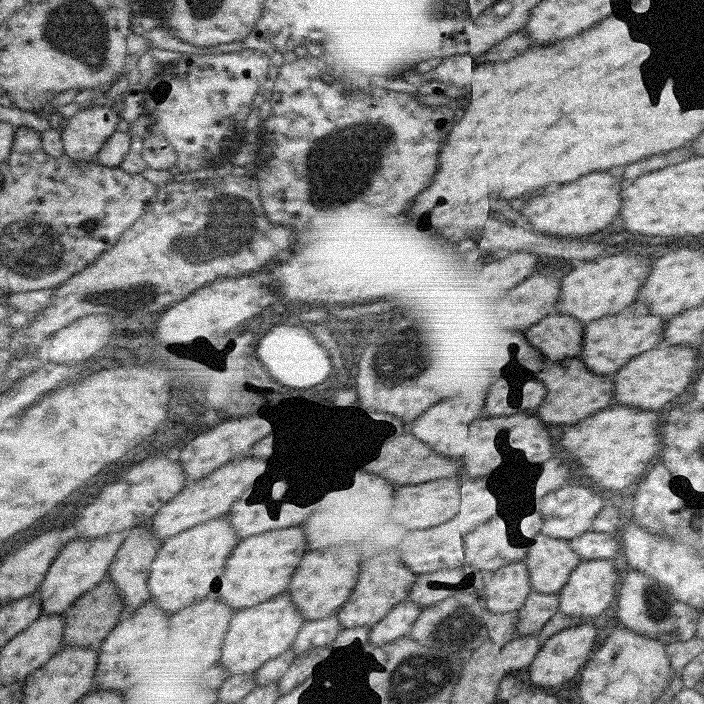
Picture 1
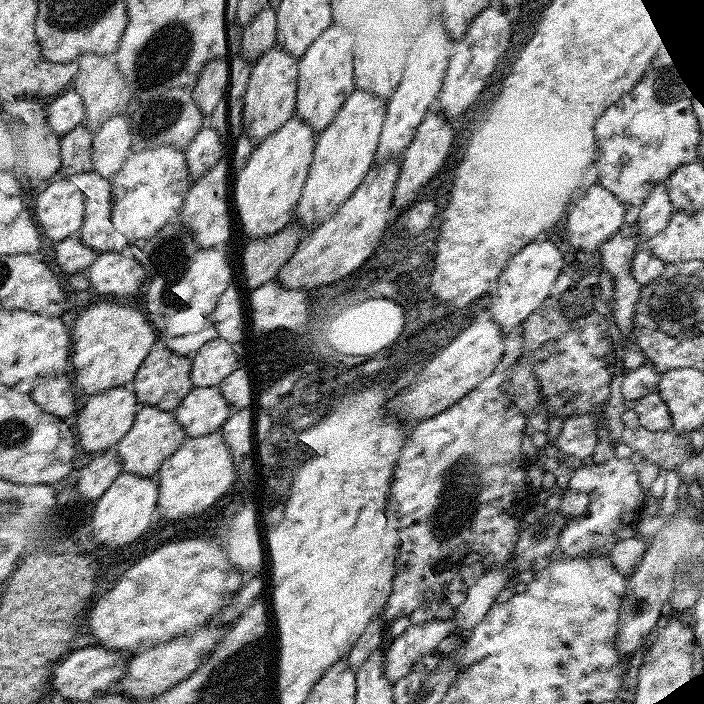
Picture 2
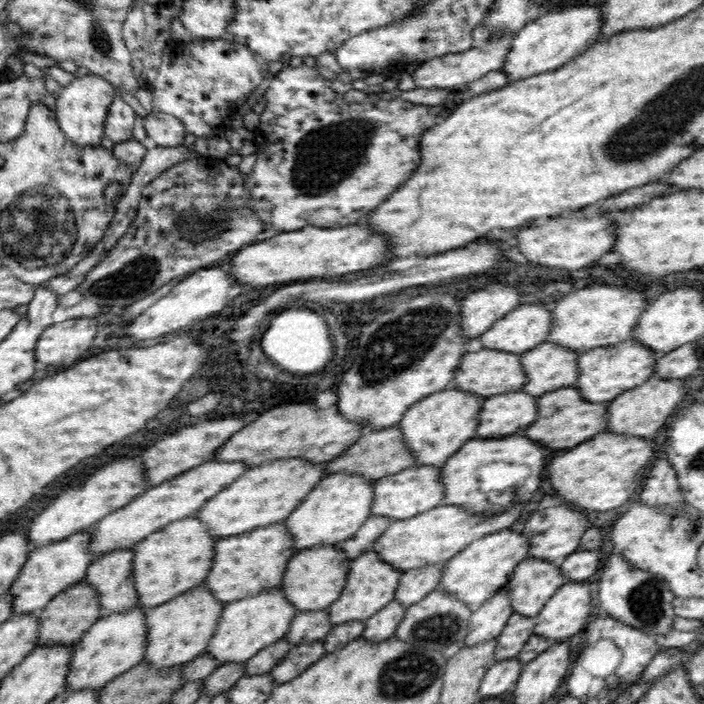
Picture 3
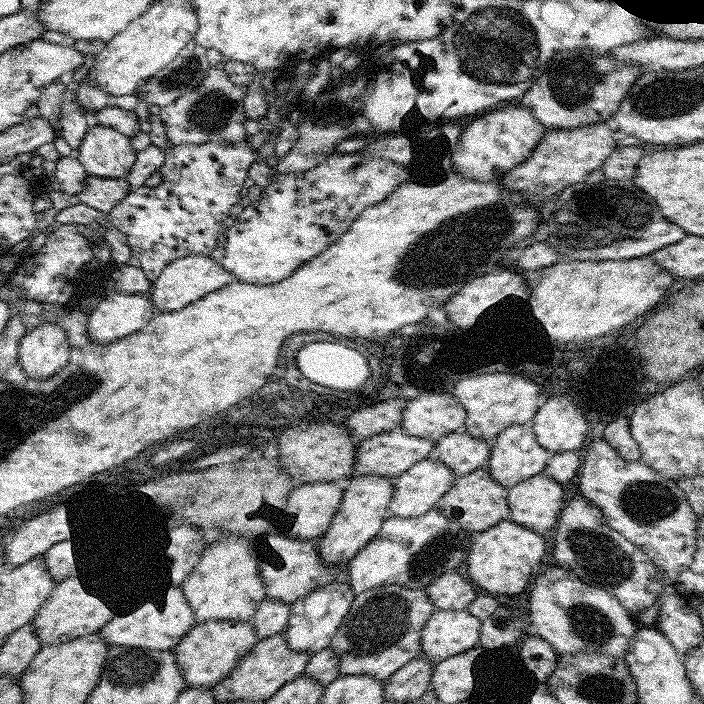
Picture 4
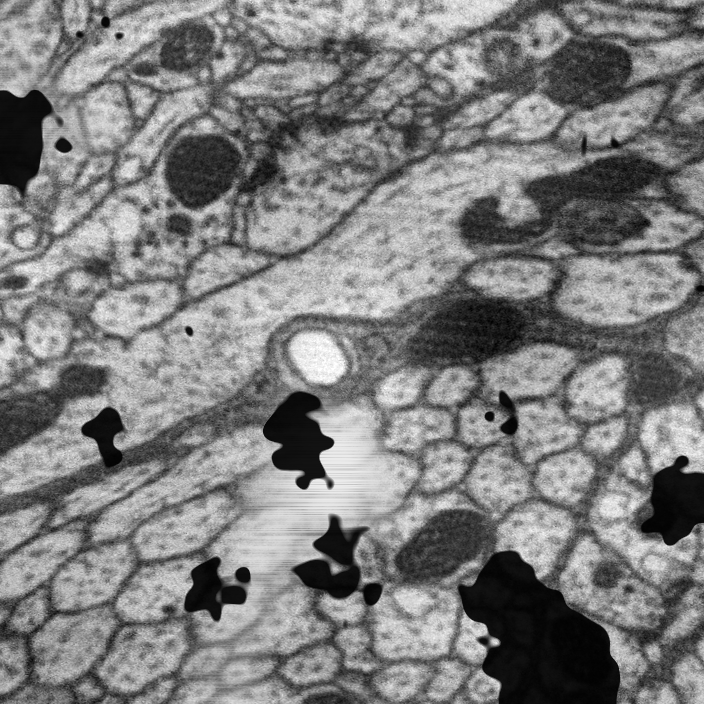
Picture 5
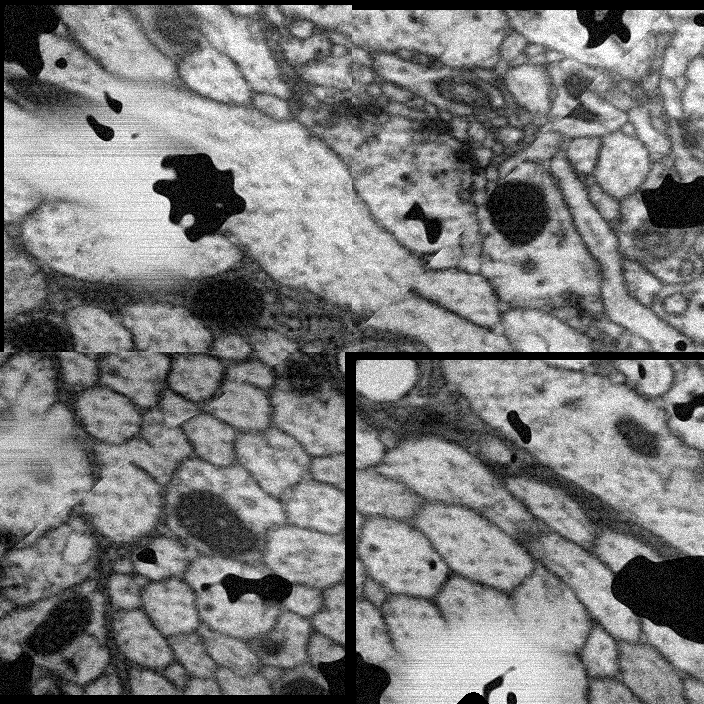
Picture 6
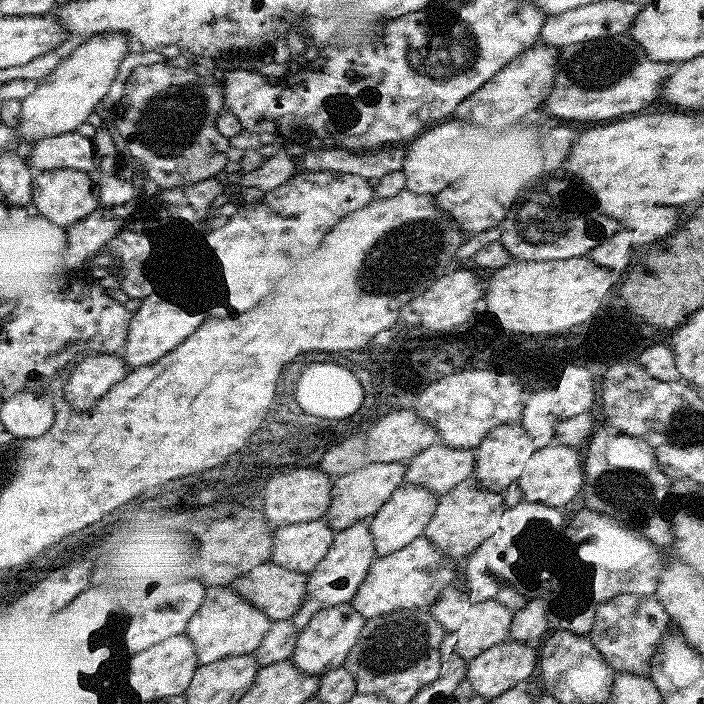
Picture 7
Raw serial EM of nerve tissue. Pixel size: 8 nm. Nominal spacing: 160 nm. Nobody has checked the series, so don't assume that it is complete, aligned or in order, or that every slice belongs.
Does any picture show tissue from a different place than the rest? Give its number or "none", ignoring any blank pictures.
none

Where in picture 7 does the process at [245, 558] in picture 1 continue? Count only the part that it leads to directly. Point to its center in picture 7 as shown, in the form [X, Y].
[164, 669]

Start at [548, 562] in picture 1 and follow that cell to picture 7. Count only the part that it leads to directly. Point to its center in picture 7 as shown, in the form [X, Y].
[478, 627]

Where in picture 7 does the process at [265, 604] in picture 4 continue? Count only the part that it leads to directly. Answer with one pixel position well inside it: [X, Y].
[276, 646]

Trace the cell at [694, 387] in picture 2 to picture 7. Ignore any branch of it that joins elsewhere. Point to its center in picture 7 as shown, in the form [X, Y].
[63, 196]

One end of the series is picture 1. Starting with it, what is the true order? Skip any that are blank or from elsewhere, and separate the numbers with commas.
1, 3, 2, 6, 5, 4, 7

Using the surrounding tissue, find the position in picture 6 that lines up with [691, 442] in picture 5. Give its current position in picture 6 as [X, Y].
[5, 374]

